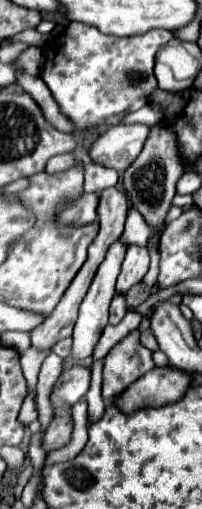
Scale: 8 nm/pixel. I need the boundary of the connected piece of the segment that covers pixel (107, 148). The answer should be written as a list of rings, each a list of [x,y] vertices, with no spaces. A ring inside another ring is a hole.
[[[119,125],[103,133],[89,149],[95,163],[125,171],[141,153],[145,139],[149,137],[147,125]]]

